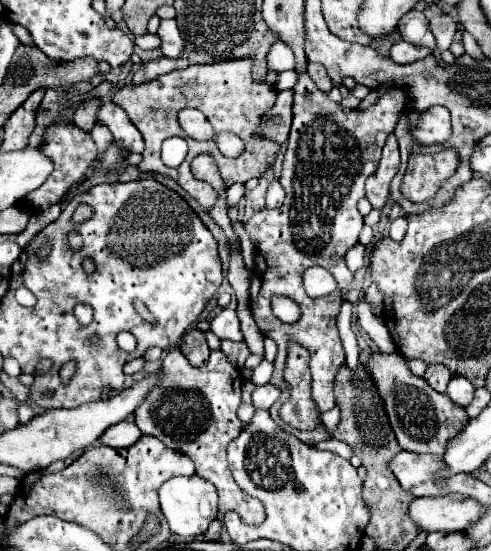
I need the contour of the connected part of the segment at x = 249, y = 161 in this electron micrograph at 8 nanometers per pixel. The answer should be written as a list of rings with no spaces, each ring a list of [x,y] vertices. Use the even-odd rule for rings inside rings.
[[[249,57],[233,59],[233,61],[219,61],[219,63],[211,63],[211,65],[191,65],[183,71],[171,71],[171,73],[159,75],[157,79],[153,79],[149,83],[141,83],[141,85],[127,83],[111,97],[111,101],[115,105],[125,109],[131,123],[141,131],[141,135],[145,139],[143,159],[137,165],[139,171],[145,171],[145,173],[151,171],[151,173],[161,173],[161,175],[171,177],[207,213],[213,209],[215,201],[219,199],[219,193],[211,185],[207,185],[203,181],[197,181],[193,177],[191,167],[189,167],[191,157],[197,157],[199,153],[213,155],[217,165],[219,165],[225,187],[231,187],[233,183],[247,183],[253,177],[259,179],[275,163],[275,157],[279,155],[279,143],[275,143],[271,139],[265,139],[259,133],[261,117],[275,105],[275,99],[277,99],[277,89],[273,85],[253,79],[253,59],[249,59]],[[185,107],[199,109],[217,133],[233,131],[235,135],[239,135],[245,141],[245,151],[237,159],[227,159],[219,153],[219,149],[213,141],[199,143],[199,141],[189,139],[189,135],[177,123],[177,113]],[[173,135],[179,135],[189,143],[187,159],[177,169],[165,167],[163,161],[161,161],[161,143],[165,139],[173,137]]]

